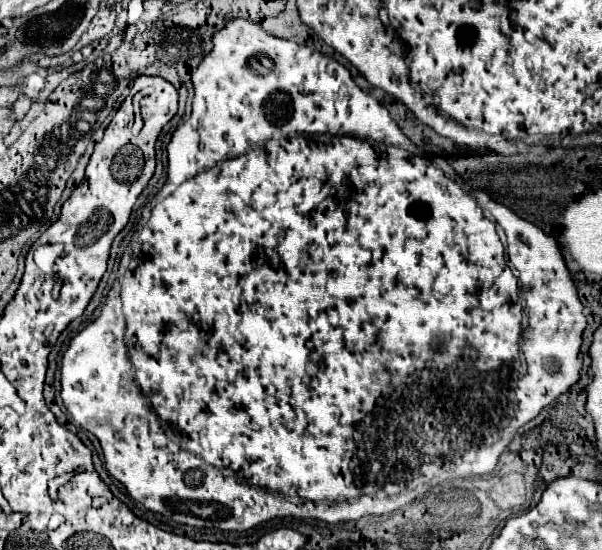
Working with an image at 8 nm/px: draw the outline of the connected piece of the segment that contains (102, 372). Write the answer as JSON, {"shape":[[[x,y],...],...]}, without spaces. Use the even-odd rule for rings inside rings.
{"shape":[[[242,18],[230,20],[214,34],[212,42],[212,52],[192,72],[192,114],[174,130],[166,148],[167,180],[156,195],[160,202],[154,206],[148,224],[138,236],[140,248],[132,254],[130,272],[122,278],[122,292],[118,290],[120,283],[115,283],[100,316],[88,328],[78,332],[64,352],[60,396],[72,422],[100,440],[106,470],[136,502],[176,524],[192,528],[248,532],[262,522],[288,516],[340,524],[360,520],[362,516],[392,514],[426,494],[430,486],[446,480],[492,474],[516,430],[536,418],[542,408],[560,394],[566,394],[580,380],[582,362],[578,350],[586,328],[586,316],[582,314],[582,302],[578,300],[578,290],[558,240],[490,198],[490,216],[504,228],[508,258],[520,272],[528,314],[528,328],[524,331],[518,278],[508,266],[494,222],[484,216],[482,208],[468,192],[434,166],[430,154],[412,142],[408,144],[408,138],[392,120],[390,112],[374,96],[360,90],[342,64],[308,46],[268,36],[258,24]],[[522,334],[522,352],[528,370],[516,388],[522,366]],[[514,394],[516,406],[514,416],[510,416]],[[436,420],[442,420],[442,428],[434,426]]]}

